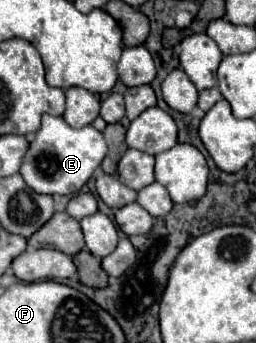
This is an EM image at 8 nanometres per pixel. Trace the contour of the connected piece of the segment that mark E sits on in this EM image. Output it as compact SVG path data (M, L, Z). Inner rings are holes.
M43 115L41 129L29 143L29 151L23 157L21 175L35 193L75 195L89 181L93 171L101 165L105 153L107 145L103 133L93 129L93 125L73 129L65 123L63 117Z

